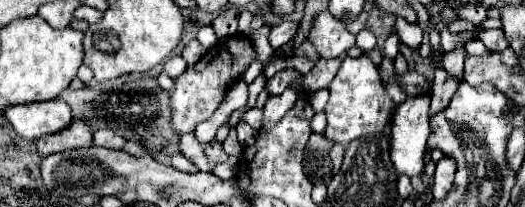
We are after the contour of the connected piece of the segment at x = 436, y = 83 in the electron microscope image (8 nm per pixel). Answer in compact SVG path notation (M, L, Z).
M437 70L437 76L433 80L433 102L431 102L429 114L441 112L451 102L451 96L457 90L459 82L461 80L451 76L447 70Z

